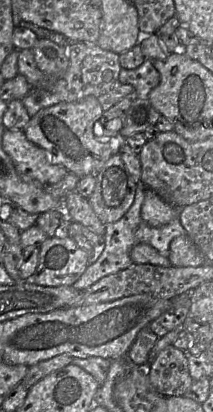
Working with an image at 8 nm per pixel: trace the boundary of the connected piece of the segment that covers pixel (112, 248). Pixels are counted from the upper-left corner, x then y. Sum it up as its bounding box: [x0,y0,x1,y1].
[73,182,186,291]

